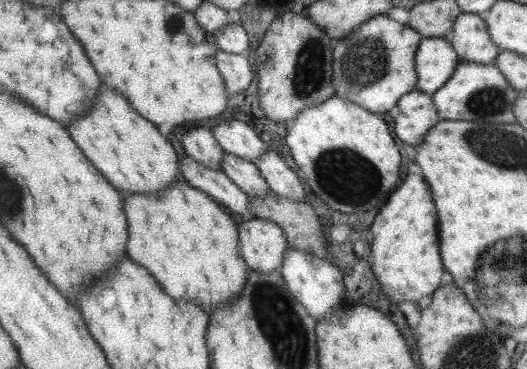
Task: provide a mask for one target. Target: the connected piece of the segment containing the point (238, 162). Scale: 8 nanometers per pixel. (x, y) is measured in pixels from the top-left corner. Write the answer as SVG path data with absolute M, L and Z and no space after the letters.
M222 151L220 169L249 198L264 197L266 191L269 191L268 184L258 168L242 157L236 157L236 155Z

